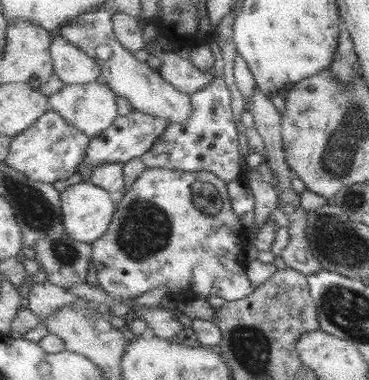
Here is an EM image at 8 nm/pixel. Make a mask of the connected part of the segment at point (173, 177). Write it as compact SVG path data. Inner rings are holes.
M147 168L125 195L117 198L117 210L108 232L95 240L91 262L102 289L114 299L133 299L153 288L165 286L175 303L196 297L220 296L238 301L252 296L258 287L250 281L245 247L248 230L240 224L225 180L208 171L186 172L170 168Z

